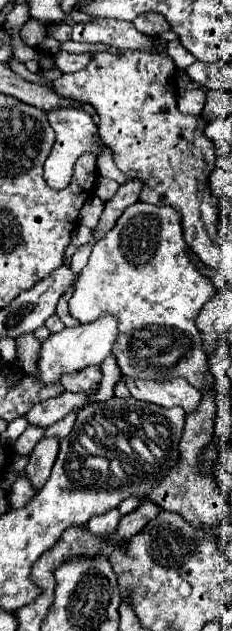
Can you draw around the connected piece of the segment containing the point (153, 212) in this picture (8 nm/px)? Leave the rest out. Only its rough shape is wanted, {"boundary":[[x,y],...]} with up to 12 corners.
{"boundary":[[131,204],[69,298],[127,380],[215,382],[179,212]]}

